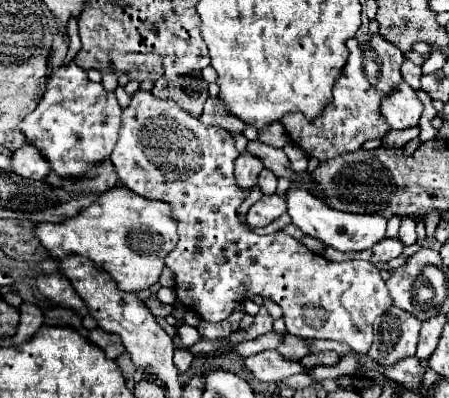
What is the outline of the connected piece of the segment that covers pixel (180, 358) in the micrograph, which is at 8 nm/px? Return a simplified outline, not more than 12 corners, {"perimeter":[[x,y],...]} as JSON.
{"perimeter":[[188,349],[174,351],[180,373],[188,371],[194,355]]}

